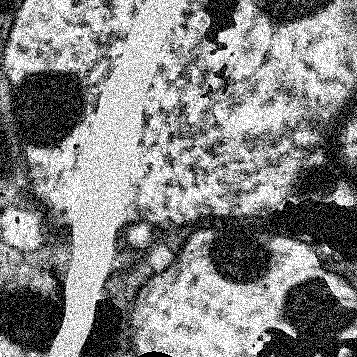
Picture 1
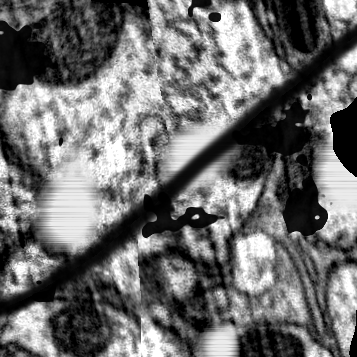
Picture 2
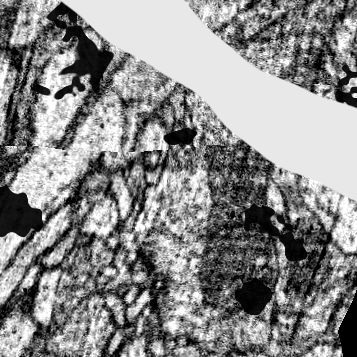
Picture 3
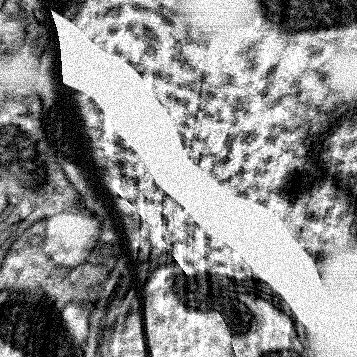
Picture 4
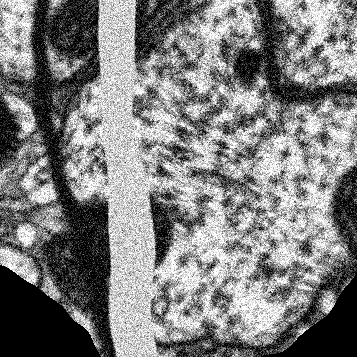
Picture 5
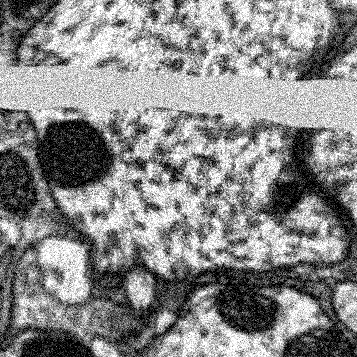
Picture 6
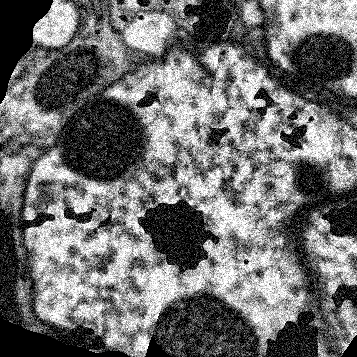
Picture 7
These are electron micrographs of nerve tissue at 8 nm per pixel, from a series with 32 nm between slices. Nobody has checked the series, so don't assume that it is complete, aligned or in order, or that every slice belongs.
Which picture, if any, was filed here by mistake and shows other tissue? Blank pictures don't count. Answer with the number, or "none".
3

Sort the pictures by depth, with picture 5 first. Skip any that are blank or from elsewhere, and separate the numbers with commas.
5, 2, 6, 4, 7, 1

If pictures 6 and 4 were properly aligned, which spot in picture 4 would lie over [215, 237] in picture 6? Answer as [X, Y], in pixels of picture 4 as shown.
[197, 245]

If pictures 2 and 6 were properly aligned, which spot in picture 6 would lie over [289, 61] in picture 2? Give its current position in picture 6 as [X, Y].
[42, 14]

